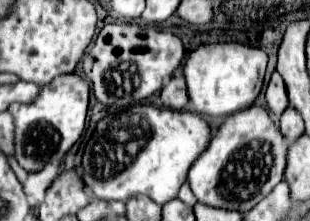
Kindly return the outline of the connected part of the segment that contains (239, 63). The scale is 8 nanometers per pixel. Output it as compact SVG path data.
M237 42L205 44L193 50L183 66L191 110L201 116L231 116L233 112L253 106L265 76L267 54Z

